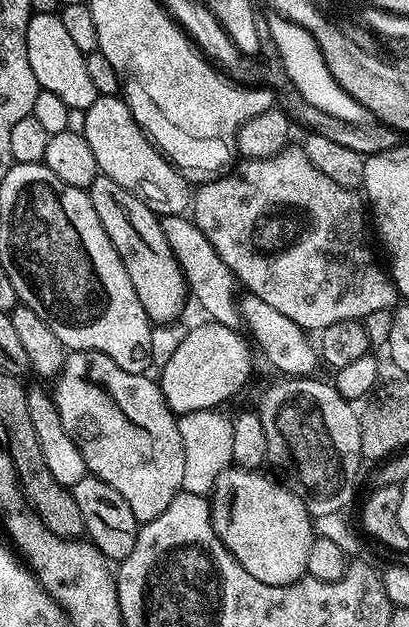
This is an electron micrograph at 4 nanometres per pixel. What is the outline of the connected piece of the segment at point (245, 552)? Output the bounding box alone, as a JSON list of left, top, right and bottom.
[211,467,315,585]

